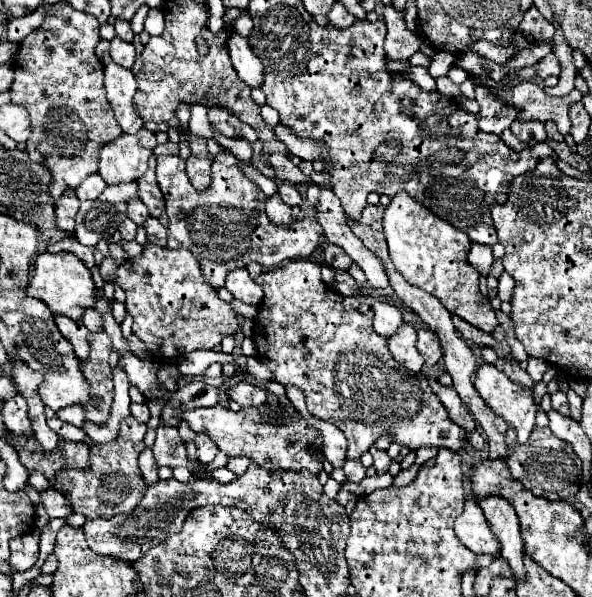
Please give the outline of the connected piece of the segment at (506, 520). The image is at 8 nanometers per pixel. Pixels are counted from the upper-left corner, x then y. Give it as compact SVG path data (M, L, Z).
M487 496L483 498L483 502L477 500L477 504L481 506L491 530L501 540L499 556L503 556L509 562L515 580L523 578L525 574L523 540L521 540L521 528L519 528L519 520L517 520L513 506L501 496Z

